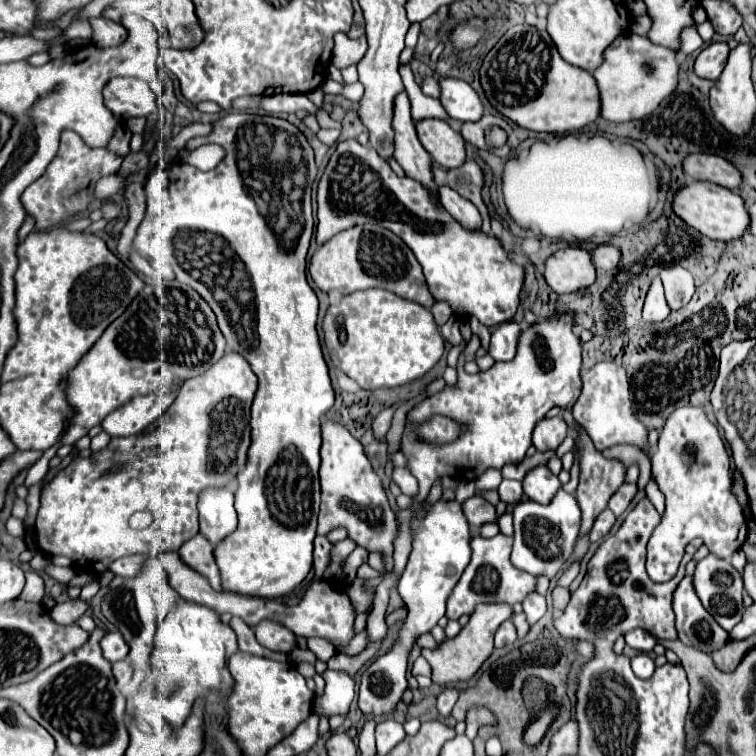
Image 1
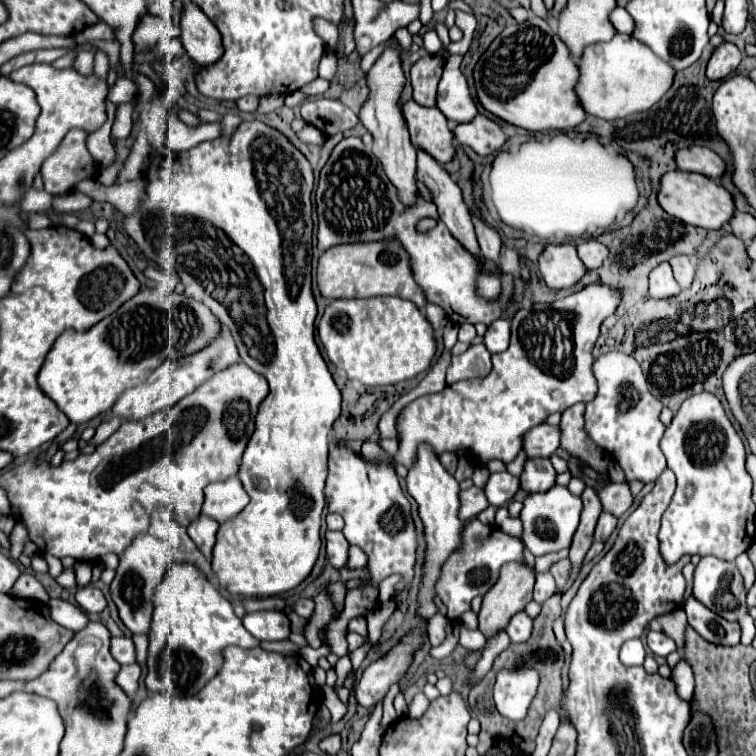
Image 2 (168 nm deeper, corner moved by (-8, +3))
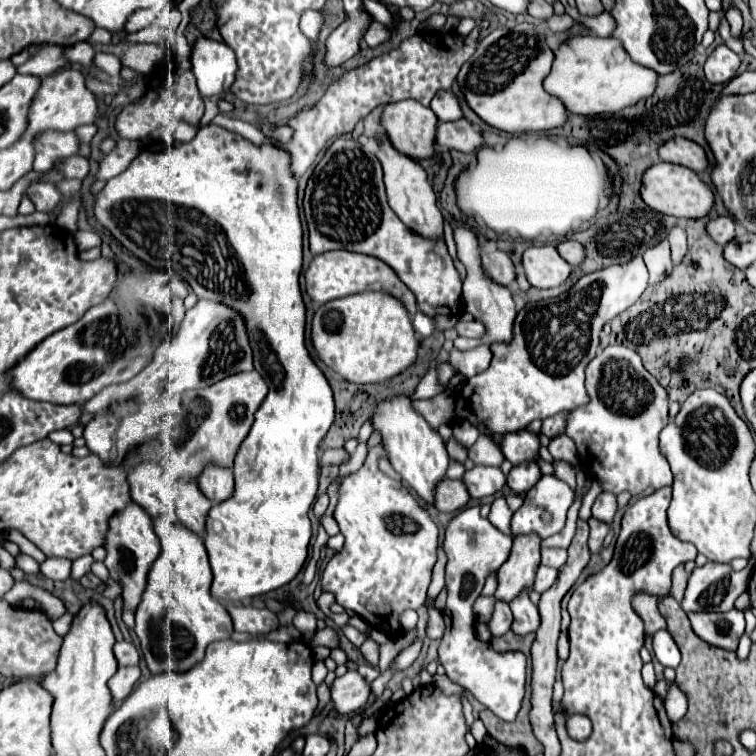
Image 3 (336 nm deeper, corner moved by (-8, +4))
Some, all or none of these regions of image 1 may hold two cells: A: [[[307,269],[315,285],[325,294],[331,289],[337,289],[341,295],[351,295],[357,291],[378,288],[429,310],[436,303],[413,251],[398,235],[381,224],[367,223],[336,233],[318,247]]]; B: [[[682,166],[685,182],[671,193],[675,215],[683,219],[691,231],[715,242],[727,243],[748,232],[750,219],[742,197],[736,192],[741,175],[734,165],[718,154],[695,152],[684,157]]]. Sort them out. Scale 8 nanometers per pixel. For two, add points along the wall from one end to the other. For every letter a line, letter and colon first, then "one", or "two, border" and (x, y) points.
A: one
B: two, border (685, 181), (688, 179), (708, 180), (735, 191)

